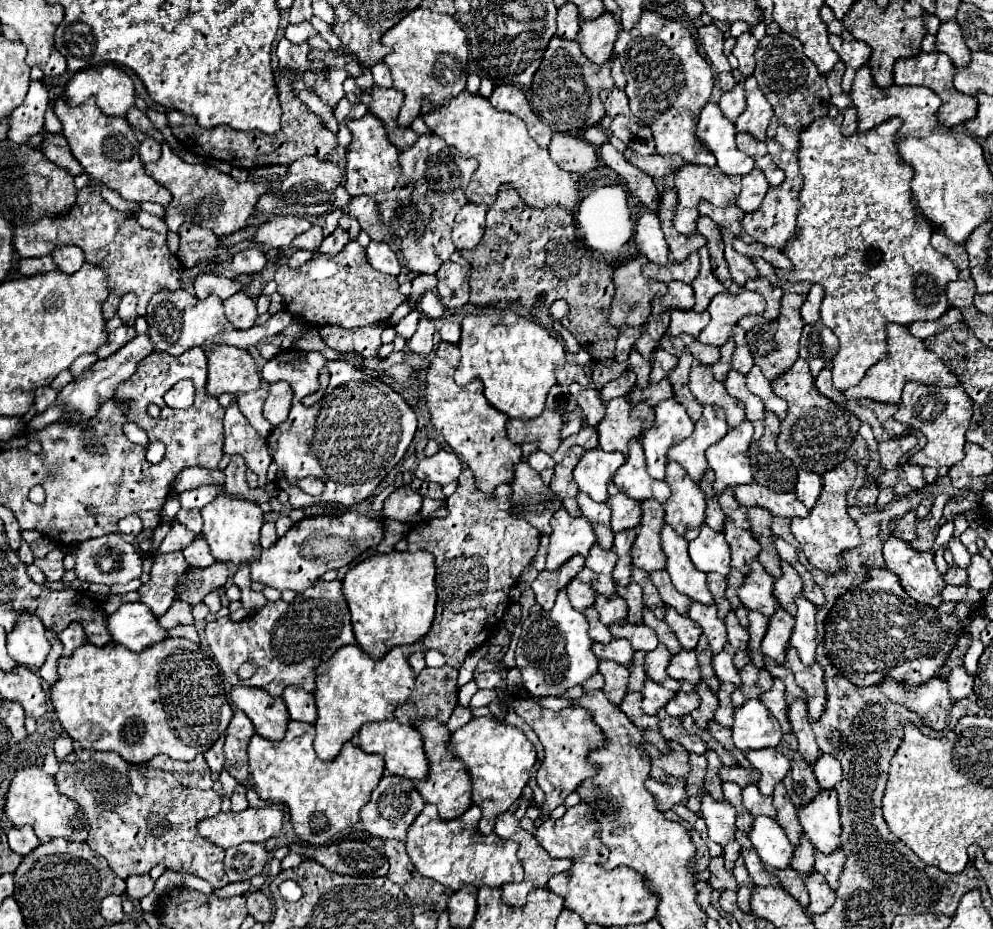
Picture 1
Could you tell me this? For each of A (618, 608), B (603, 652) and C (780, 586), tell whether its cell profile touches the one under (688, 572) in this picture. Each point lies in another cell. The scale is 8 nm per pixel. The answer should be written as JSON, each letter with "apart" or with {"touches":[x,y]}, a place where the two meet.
{"A":"apart","B":"apart","C":"apart"}

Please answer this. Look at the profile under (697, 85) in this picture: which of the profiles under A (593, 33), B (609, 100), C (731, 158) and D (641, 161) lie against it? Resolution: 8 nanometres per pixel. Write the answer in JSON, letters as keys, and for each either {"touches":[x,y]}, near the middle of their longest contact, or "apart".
{"A":{"touches":[615,41]},"B":{"touches":[628,102]},"C":{"touches":[699,140]},"D":{"touches":[672,155]}}

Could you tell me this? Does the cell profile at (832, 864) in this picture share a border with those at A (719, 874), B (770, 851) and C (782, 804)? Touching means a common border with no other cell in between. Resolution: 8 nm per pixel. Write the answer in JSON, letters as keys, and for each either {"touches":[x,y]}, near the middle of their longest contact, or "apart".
{"A":"apart","B":"apart","C":"apart"}

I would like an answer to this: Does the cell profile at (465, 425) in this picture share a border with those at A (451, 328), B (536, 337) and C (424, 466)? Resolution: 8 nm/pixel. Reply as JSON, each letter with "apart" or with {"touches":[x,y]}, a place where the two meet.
{"A":{"touches":[448,342]},"B":{"touches":[480,383]},"C":{"touches":[456,455]}}

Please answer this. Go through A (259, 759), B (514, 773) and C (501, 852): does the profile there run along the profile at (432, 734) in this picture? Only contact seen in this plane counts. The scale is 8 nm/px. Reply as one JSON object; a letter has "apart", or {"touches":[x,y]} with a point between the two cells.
{"A":"apart","B":{"touches":[463,764]},"C":{"touches":[444,818]}}

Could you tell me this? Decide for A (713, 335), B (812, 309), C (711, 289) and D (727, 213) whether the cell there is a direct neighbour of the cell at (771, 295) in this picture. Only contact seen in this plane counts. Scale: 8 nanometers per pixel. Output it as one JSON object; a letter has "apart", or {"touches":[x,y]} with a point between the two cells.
{"A":{"touches":[763,300]},"B":"apart","C":"apart","D":"apart"}

